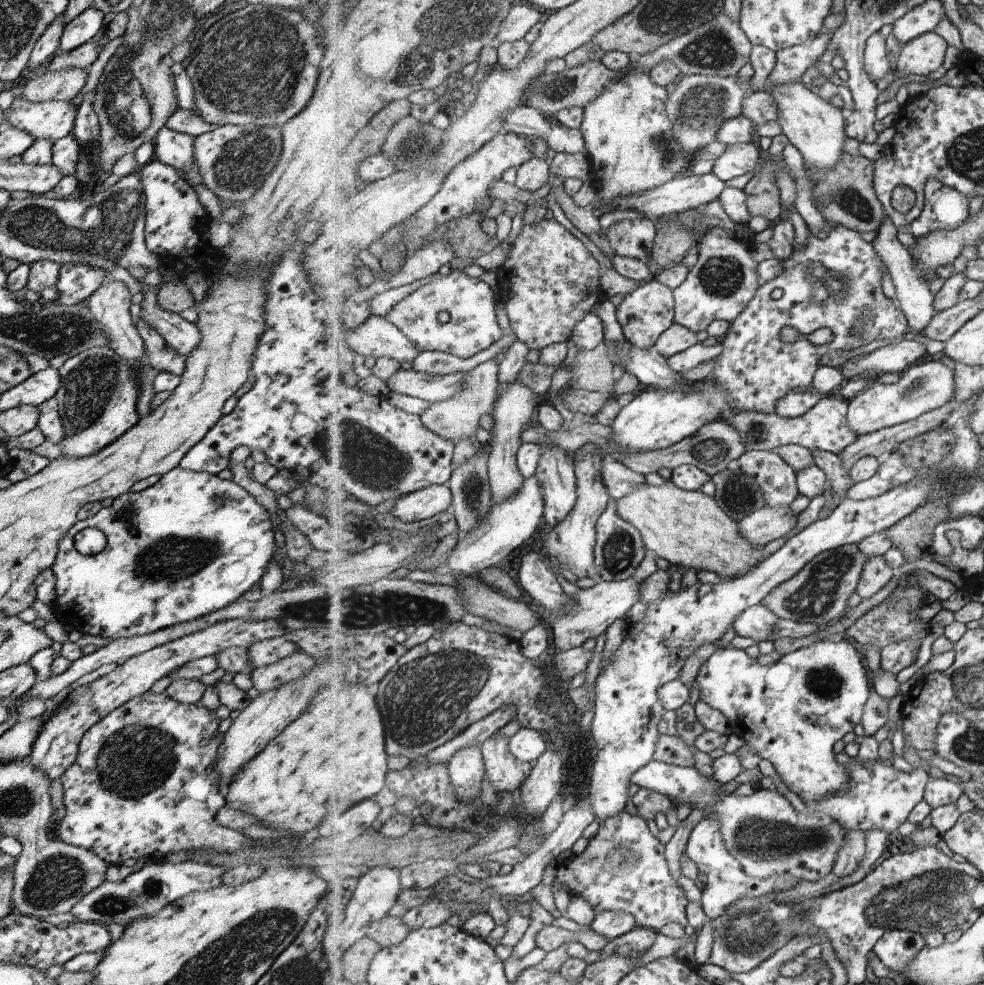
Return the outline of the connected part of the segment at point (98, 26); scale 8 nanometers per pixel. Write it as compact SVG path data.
M87 7L76 17L73 17L62 30L58 44L58 52L67 52L77 48L80 44L93 39L102 30L105 15L95 7Z

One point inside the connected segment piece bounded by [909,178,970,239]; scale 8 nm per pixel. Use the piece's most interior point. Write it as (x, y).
(945, 208)

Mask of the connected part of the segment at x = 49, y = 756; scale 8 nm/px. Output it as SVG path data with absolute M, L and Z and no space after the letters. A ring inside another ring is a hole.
M225 619L197 632L150 648L141 654L133 655L115 666L110 673L100 676L87 685L66 691L67 696L63 698L66 700L64 706L53 708L48 712L48 718L42 723L39 734L34 738L27 760L33 768L43 771L50 782L57 780L75 760L78 742L83 733L119 705L145 693L155 680L168 676L170 672L190 660L214 656L216 652L229 647L246 649L250 644L271 637L281 637L285 632L287 630L284 626L275 619Z

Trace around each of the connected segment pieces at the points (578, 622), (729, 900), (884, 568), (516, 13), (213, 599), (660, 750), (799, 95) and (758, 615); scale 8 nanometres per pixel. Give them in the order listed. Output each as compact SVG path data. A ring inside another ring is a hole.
M649 556L643 559L640 568L630 578L624 581L600 581L591 589L580 588L572 585L565 578L561 578L564 586L566 599L558 609L550 609L543 604L539 604L542 614L540 620L547 622L552 630L555 650L558 654L577 646L583 646L589 638L597 638L615 622L623 619L625 614L633 608L633 604L639 601L639 586L643 580L647 580L651 574L657 572L657 562Z
M705 819L698 822L687 843L685 854L706 874L706 885L699 901L703 904L703 908L700 909L702 915L707 914L710 920L719 918L730 904L737 902L740 898L760 897L771 892L791 890L799 885L794 876L768 876L767 880L759 880L746 873L737 857L727 849L720 822L717 819Z
M885 555L870 557L866 562L857 592L861 598L869 598L877 594L883 586L887 586L893 580L893 576L895 572Z
M517 4L507 15L500 28L499 36L496 37L499 45L505 41L522 41L529 30L533 30L535 24L539 24L539 20L543 18L543 14L539 8L529 6L529 4Z
M179 465L172 468L169 472L162 474L159 480L145 488L142 491L132 493L127 491L121 496L114 498L110 506L101 507L93 516L83 519L82 521L75 521L71 528L59 539L57 552L53 564L50 566L52 575L54 576L54 600L53 610L57 620L61 624L65 624L71 630L77 630L81 634L90 634L93 636L101 636L108 641L115 639L124 639L127 637L134 637L152 633L168 626L179 624L188 620L193 620L201 615L206 615L208 612L219 610L231 601L235 602L241 594L249 588L253 588L253 584L257 584L267 563L272 560L273 554L273 531L271 531L273 524L269 520L268 512L246 491L243 490L233 480L222 480L217 475L207 474L206 472L190 471L182 469ZM219 494L225 494L227 500L217 506L215 504L215 497ZM87 527L95 527L100 530L106 538L105 546L101 552L94 555L82 555L76 552L73 548L72 538L81 529Z
M659 734L657 738L657 748L653 754L653 761L663 762L665 764L678 767L694 768L694 746L688 745L681 739L679 734L668 736Z
M801 81L781 83L773 87L769 94L775 99L778 106L778 124L788 140L801 152L807 165L820 169L836 167L842 162L843 144L847 140L847 119L843 118L843 112L828 101L820 98L809 90Z
M758 604L743 611L735 621L735 634L753 639L757 644L761 641L774 641L780 617L771 612L763 604Z

